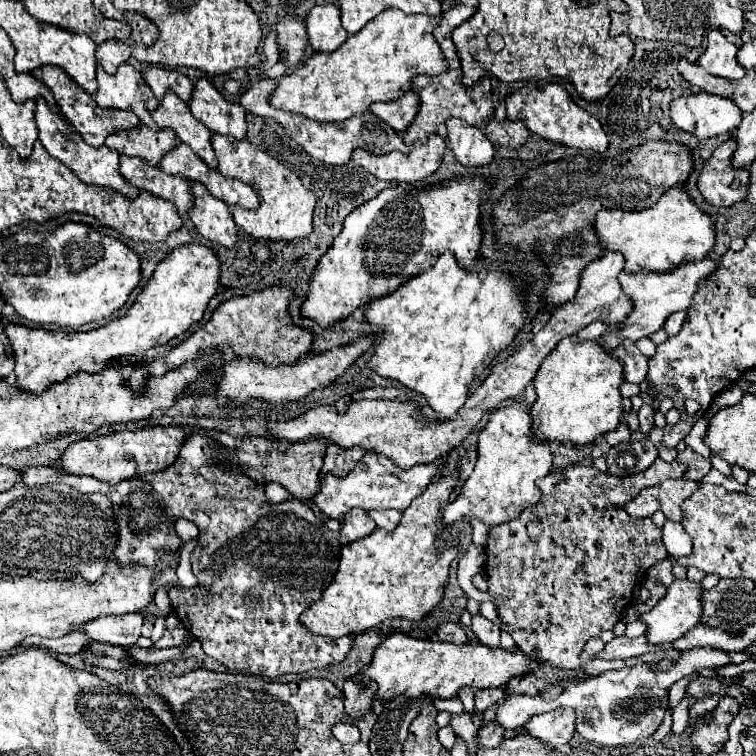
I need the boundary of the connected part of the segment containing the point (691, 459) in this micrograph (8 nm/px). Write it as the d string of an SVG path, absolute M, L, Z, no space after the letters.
M687 448L685 452L681 452L681 454L677 456L677 462L681 462L681 464L685 464L685 466L687 466L687 470L685 470L683 478L695 480L695 482L701 482L701 480L703 480L703 476L711 470L711 464L709 464L705 458L697 456L691 448Z

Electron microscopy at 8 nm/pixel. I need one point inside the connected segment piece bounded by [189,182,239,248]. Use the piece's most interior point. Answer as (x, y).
(212, 218)

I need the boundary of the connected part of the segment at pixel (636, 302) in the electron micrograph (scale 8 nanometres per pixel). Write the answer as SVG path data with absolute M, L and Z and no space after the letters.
M705 258L705 260L699 260L699 262L689 262L689 264L677 266L669 272L639 272L639 274L621 272L619 284L631 300L633 312L629 316L625 316L625 320L607 326L607 332L603 332L599 344L607 352L613 352L623 340L633 340L635 342L639 338L651 336L653 332L661 330L669 314L679 312L679 310L687 310L691 306L691 300L693 300L693 294L697 292L699 280L709 276L715 268L717 268L717 262Z

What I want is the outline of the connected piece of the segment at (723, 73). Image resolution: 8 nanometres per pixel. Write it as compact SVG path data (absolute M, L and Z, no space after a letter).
M711 30L707 40L707 50L699 58L699 66L713 76L731 80L743 78L745 70L737 62L737 46L731 44L719 30Z

